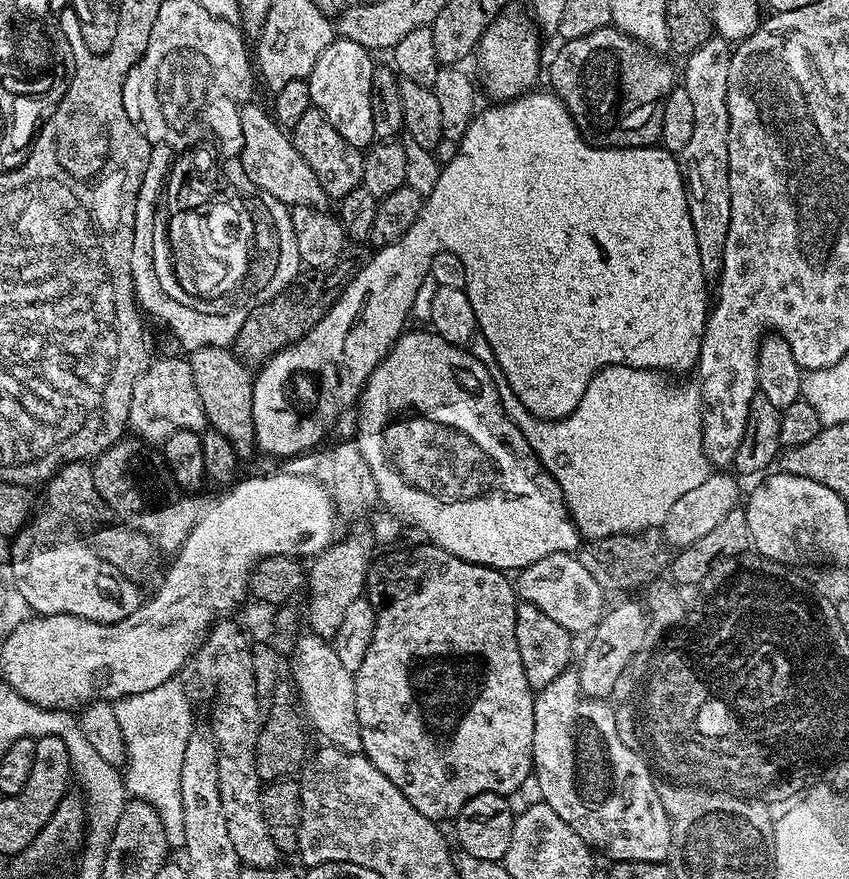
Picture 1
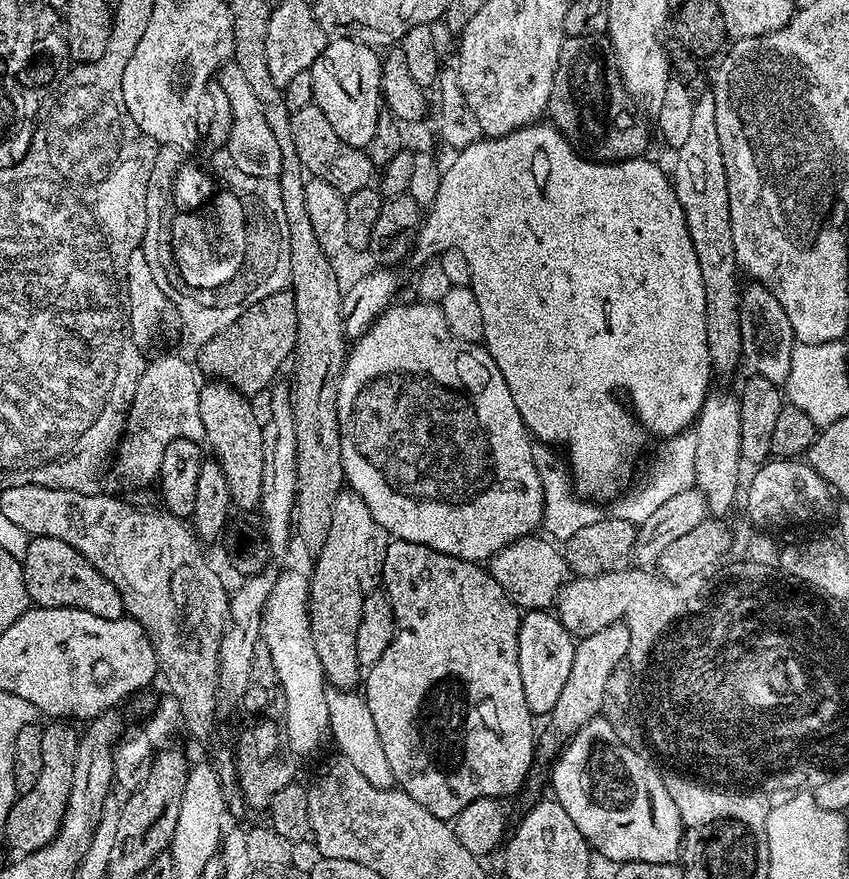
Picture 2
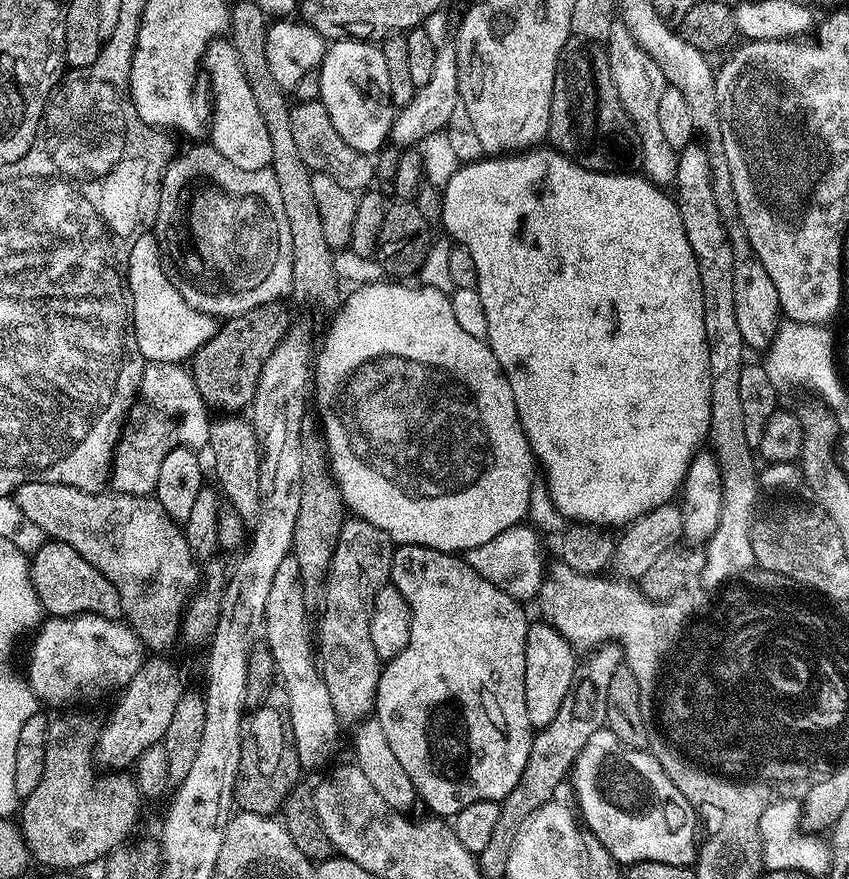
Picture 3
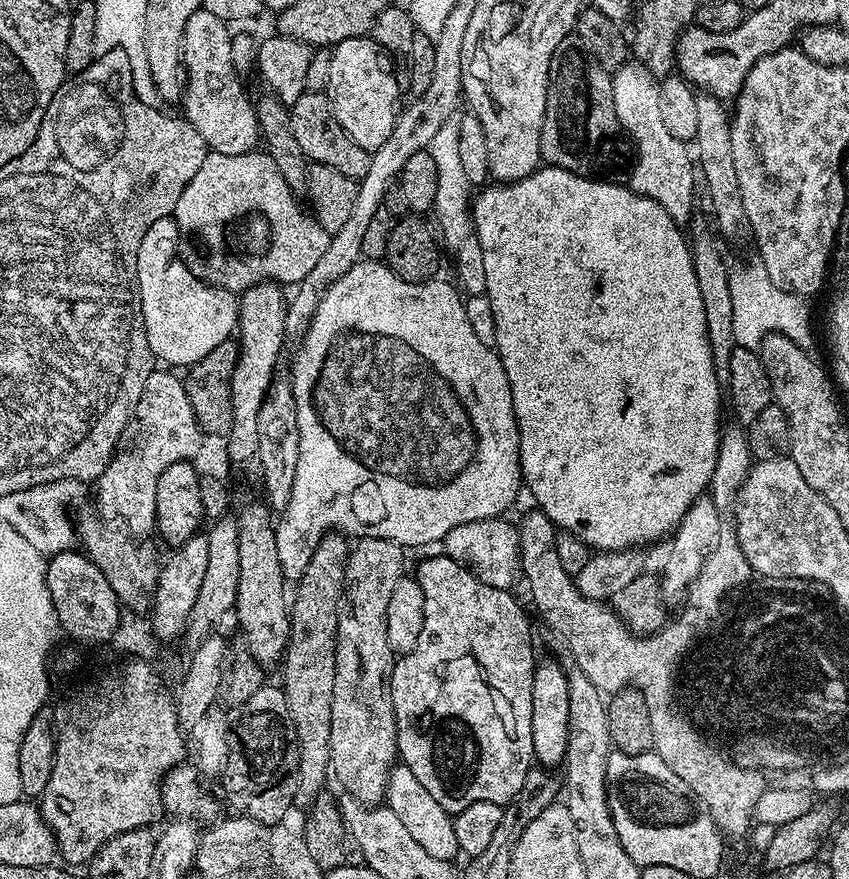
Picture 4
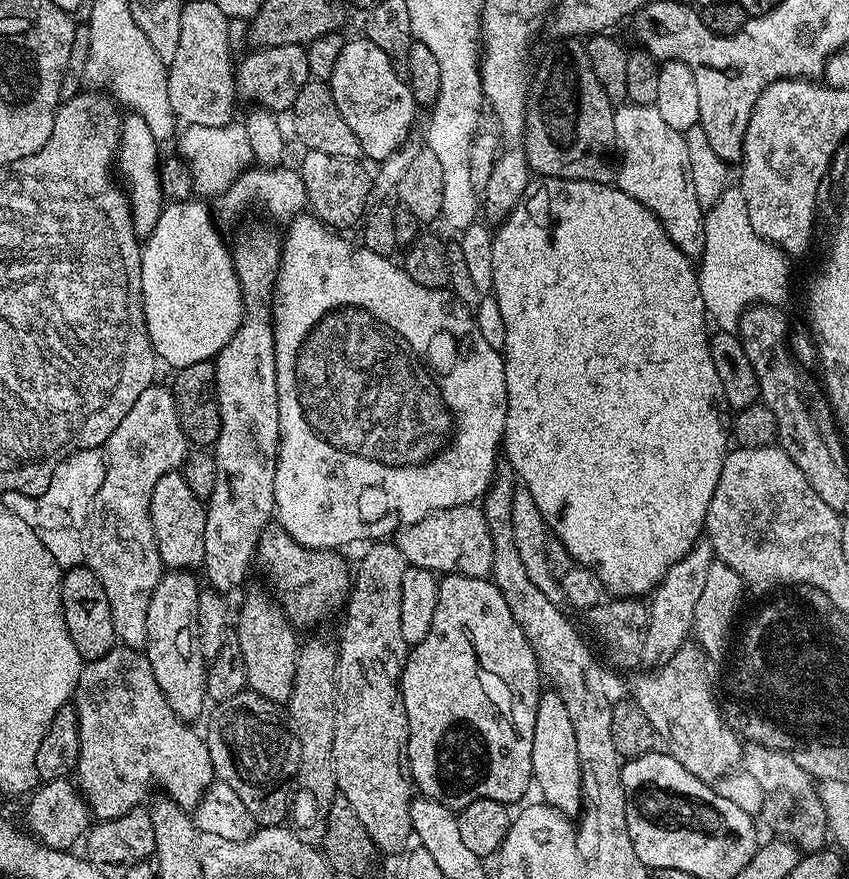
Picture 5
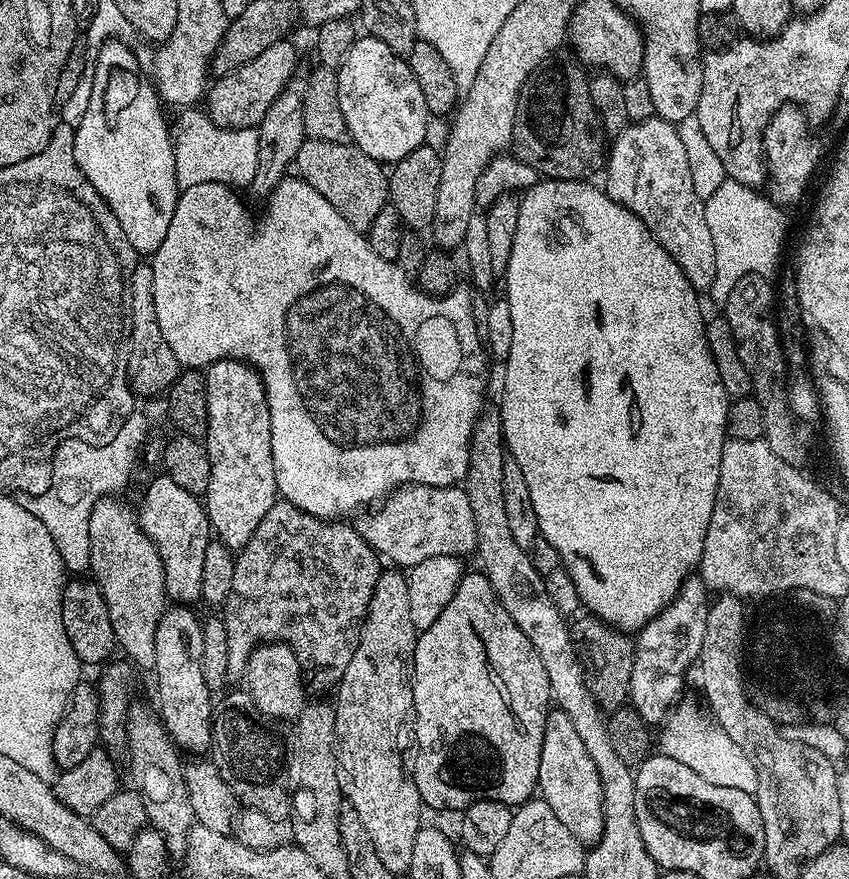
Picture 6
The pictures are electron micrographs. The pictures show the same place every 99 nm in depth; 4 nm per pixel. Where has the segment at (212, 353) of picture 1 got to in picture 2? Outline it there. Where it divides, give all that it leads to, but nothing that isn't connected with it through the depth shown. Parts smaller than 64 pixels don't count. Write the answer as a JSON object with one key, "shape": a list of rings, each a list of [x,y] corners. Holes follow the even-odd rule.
{"shape":[[[209,379],[200,384],[198,394],[198,414],[202,414],[202,426],[204,427],[204,440],[212,447],[211,455],[219,460],[222,466],[222,474],[226,474],[226,483],[230,485],[230,498],[237,509],[259,509],[262,498],[262,434],[264,426],[261,417],[256,417],[252,409],[253,401],[244,396],[230,385],[223,384],[221,380]]]}

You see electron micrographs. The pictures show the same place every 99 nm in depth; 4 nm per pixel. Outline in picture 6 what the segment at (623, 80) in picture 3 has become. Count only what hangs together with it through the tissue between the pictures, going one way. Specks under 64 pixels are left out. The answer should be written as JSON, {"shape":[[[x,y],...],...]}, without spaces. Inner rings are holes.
{"shape":[[[653,118],[629,123],[611,141],[606,156],[602,187],[614,202],[626,206],[650,230],[650,234],[682,266],[682,274],[697,290],[711,289],[714,282],[714,242],[706,226],[704,201],[694,194],[689,159],[671,120]]]}

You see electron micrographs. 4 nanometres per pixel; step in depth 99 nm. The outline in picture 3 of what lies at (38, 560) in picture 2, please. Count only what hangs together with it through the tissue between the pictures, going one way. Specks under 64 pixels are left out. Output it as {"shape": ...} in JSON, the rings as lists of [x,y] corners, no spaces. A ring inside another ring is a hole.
{"shape":[[[45,542],[38,551],[31,553],[28,569],[34,590],[40,599],[41,609],[49,617],[82,616],[89,612],[114,621],[121,619],[118,590],[114,590],[108,579],[98,570],[94,570],[94,566],[86,562],[86,558],[66,550],[63,544]]]}

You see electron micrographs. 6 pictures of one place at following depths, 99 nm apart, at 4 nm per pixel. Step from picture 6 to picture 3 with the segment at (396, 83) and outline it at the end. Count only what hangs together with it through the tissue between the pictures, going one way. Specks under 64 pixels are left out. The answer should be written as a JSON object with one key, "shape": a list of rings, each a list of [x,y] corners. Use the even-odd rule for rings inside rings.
{"shape":[[[366,40],[331,41],[324,49],[318,71],[319,100],[326,106],[326,114],[330,114],[338,134],[342,134],[342,139],[350,142],[354,150],[378,153],[389,143],[397,113],[390,98],[390,74],[386,74],[383,47]]]}

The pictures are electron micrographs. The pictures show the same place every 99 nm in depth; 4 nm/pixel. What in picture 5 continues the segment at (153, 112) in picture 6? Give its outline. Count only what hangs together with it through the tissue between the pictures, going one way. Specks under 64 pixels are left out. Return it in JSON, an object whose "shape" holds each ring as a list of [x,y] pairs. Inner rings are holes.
{"shape":[[[135,114],[125,115],[120,125],[116,168],[119,183],[128,194],[128,205],[132,207],[134,230],[140,238],[147,238],[154,230],[154,226],[158,226],[158,218],[166,203],[164,185],[160,182],[162,168],[158,160],[156,164],[156,149],[158,149],[157,140],[151,134],[146,122]]]}

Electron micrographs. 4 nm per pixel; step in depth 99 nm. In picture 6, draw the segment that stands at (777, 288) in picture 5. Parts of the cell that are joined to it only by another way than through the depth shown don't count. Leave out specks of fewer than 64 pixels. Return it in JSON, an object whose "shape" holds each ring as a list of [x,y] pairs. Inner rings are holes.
{"shape":[[[726,179],[710,198],[704,201],[706,226],[710,226],[710,238],[714,242],[714,282],[710,295],[717,302],[727,300],[730,290],[734,290],[734,282],[748,274],[771,277],[772,271],[780,264],[780,255],[784,252],[784,235],[788,228],[784,225],[784,216],[779,207],[763,191],[750,188],[742,182]]]}

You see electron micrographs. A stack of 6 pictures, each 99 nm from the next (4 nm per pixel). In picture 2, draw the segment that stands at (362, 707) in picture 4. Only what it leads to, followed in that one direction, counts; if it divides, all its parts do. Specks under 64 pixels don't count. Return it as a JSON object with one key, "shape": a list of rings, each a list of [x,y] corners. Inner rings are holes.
{"shape":[[[342,490],[334,502],[330,534],[315,553],[316,565],[310,571],[308,613],[314,634],[314,650],[322,662],[324,679],[333,689],[352,690],[361,683],[358,662],[358,622],[362,622],[362,606],[370,593],[377,591],[384,574],[384,559],[390,543],[388,531],[370,514],[370,506],[358,493]]]}

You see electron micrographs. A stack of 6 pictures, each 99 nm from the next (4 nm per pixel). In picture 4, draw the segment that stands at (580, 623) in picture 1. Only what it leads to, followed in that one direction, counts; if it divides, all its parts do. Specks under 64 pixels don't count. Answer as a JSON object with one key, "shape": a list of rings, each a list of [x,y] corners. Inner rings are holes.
{"shape":[[[508,518],[479,520],[454,526],[454,530],[444,536],[442,547],[443,555],[470,570],[479,580],[486,582],[486,586],[511,589],[512,583],[521,575],[520,533],[517,525],[513,521],[511,524]]]}

